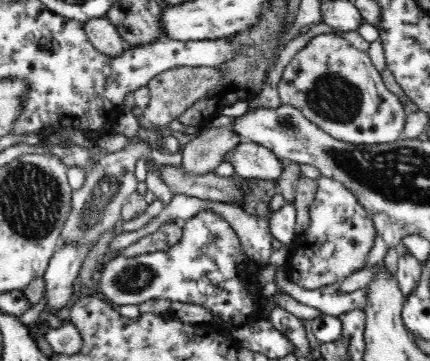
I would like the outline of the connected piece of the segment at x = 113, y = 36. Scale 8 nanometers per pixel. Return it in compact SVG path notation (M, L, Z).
M107 17L83 21L83 30L97 50L108 56L117 56L124 49L125 42Z

